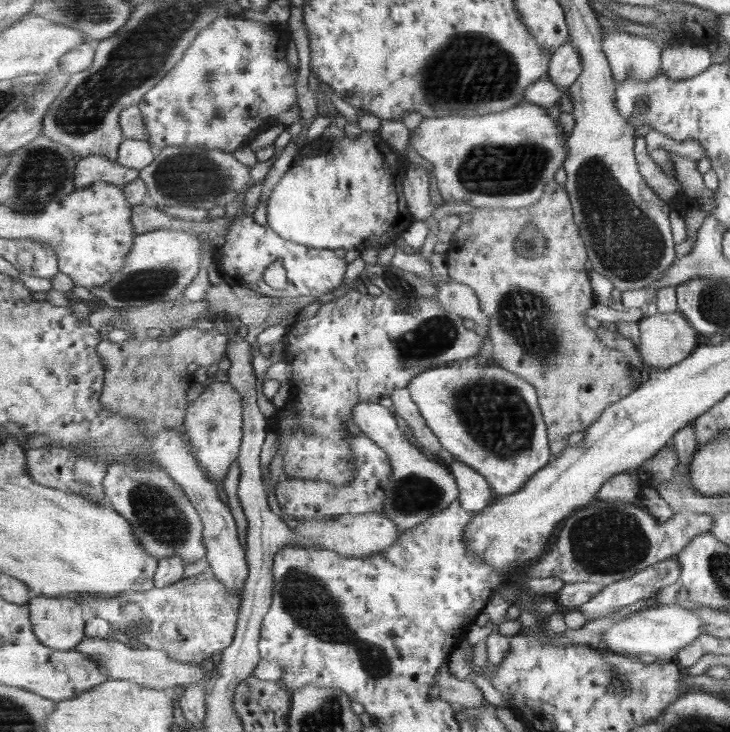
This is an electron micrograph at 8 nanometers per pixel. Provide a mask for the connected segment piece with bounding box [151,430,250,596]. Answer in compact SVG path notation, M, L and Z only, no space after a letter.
M163 430L151 436L153 444L152 458L163 465L168 473L185 489L187 496L193 501L195 508L204 521L205 544L208 548L206 557L209 568L225 583L233 594L243 596L243 589L250 571L246 558L246 550L239 542L239 528L231 514L231 508L219 498L219 488L215 481L205 472L200 460L191 454L193 446L190 441L185 442L179 430Z

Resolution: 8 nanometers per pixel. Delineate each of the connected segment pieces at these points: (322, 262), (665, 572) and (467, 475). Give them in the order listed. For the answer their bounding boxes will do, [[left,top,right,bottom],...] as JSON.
[[213,213,347,300],[579,558,680,620],[449,458,497,513]]

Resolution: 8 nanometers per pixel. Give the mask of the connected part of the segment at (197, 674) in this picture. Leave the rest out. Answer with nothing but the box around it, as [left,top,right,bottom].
[75,637,205,691]

